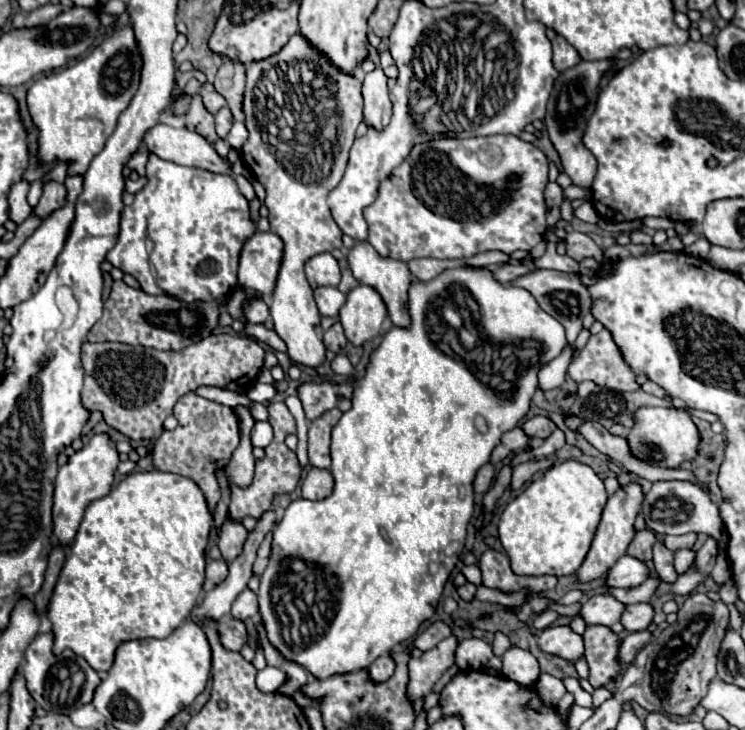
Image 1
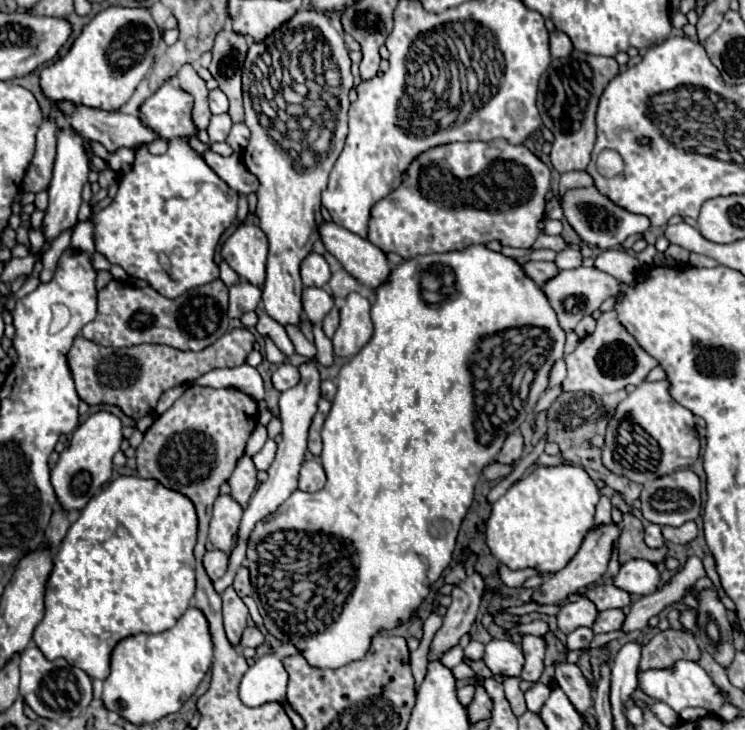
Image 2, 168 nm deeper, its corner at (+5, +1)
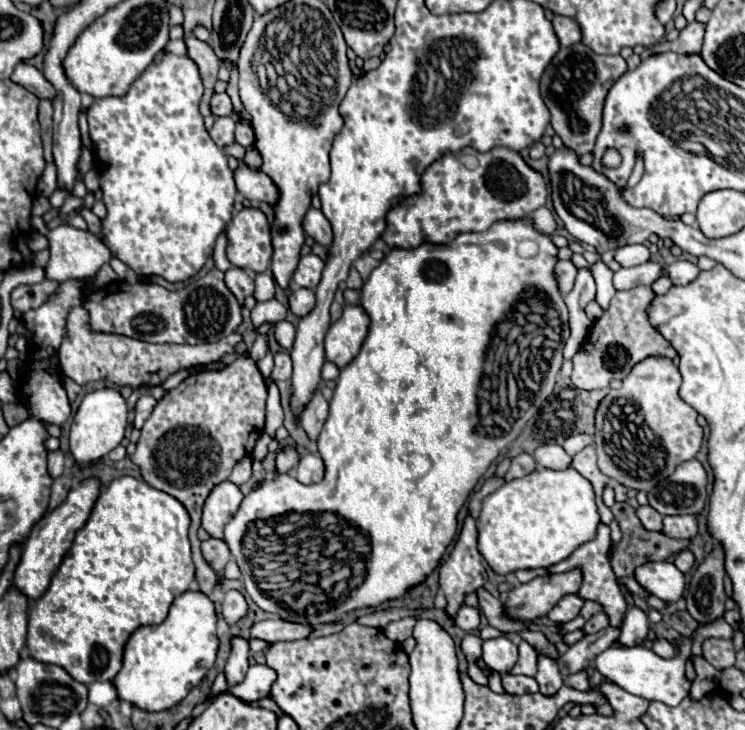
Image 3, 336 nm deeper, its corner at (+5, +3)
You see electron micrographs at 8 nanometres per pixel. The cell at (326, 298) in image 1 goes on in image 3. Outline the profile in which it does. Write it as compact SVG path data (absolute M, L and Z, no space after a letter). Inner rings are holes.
M298 288L292 292L290 296L290 310L296 314L296 316L306 316L314 310L316 306L316 296L312 290L308 288Z

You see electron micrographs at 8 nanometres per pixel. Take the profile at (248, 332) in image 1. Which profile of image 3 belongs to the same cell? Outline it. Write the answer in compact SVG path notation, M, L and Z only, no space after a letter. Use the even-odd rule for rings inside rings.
M282 320L282 322L278 322L278 324L274 326L274 336L276 336L276 342L278 342L284 350L290 350L292 344L294 344L296 328L294 328L290 322Z

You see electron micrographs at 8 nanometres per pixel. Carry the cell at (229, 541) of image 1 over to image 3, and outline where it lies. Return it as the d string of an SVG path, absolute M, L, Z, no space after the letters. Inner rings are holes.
M222 482L218 484L206 504L204 504L204 512L202 512L202 528L212 536L222 540L224 538L224 526L236 516L240 504L244 500L244 494L240 492L240 488L232 482Z

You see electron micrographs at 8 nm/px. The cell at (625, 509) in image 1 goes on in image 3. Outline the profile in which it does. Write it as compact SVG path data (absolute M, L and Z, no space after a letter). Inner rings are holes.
M574 568L564 574L534 578L528 584L516 586L508 592L504 608L512 618L532 622L546 616L564 596L576 594L582 584L582 570Z

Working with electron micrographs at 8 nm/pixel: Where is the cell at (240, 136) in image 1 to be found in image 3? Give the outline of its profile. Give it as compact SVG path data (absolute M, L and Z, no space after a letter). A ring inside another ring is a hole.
M240 122L236 124L236 142L242 144L244 148L254 144L254 132L252 132L252 128L248 124L240 124Z

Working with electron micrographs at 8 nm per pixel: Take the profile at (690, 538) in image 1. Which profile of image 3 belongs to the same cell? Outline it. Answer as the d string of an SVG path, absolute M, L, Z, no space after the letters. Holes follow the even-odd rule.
M666 516L664 518L664 530L670 538L694 538L698 534L698 524L694 516Z

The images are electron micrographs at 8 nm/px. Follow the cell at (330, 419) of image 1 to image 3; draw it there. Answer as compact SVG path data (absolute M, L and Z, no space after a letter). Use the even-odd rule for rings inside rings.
M316 392L300 418L300 424L306 430L310 440L314 440L314 442L318 440L318 434L320 434L326 418L328 418L328 402L320 392Z

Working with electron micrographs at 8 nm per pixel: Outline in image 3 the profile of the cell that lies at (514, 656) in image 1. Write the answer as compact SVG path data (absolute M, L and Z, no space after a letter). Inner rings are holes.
M500 636L500 638L494 638L494 640L484 640L482 660L486 662L488 668L492 668L500 674L506 674L514 668L516 660L518 660L518 648L506 636Z

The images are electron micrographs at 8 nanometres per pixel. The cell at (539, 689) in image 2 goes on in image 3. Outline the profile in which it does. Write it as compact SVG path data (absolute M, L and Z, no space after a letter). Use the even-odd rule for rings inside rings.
M502 674L502 688L508 694L536 694L538 692L538 682L530 676Z

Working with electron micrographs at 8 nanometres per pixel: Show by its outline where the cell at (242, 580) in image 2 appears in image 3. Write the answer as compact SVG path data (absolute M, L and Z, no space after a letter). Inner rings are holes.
M228 590L224 594L224 602L222 602L222 614L226 618L226 622L232 626L234 622L238 622L244 614L246 614L246 600L238 590Z

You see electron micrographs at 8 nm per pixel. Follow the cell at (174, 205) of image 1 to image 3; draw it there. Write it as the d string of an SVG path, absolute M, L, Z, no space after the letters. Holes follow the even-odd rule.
M166 52L160 64L150 64L144 70L126 96L102 98L88 108L90 138L96 144L96 160L108 160L100 172L102 200L108 210L106 218L100 220L102 242L136 274L162 276L172 284L186 282L202 270L206 258L212 254L216 236L232 218L236 196L226 154L208 136L204 118L198 110L202 90L204 86L196 72L196 64L192 64L188 56L180 58Z

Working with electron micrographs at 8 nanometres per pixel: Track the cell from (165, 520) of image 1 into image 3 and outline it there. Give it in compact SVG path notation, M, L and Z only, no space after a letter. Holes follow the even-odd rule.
M132 476L112 480L98 496L86 524L76 532L72 548L52 576L48 592L36 600L28 612L26 646L32 658L66 668L66 672L82 684L112 680L122 668L122 648L130 634L140 626L162 624L172 602L188 592L194 582L188 526L190 516L184 504L174 496Z

